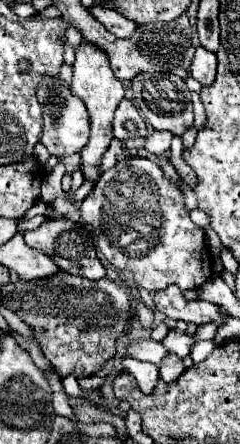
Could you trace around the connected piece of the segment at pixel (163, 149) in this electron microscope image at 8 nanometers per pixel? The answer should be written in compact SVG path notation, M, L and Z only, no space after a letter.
M155 130L155 132L151 132L151 134L145 138L143 148L145 148L147 152L155 154L155 156L163 156L163 154L167 154L169 148L171 148L171 138L173 138L171 132L157 132L157 130Z

